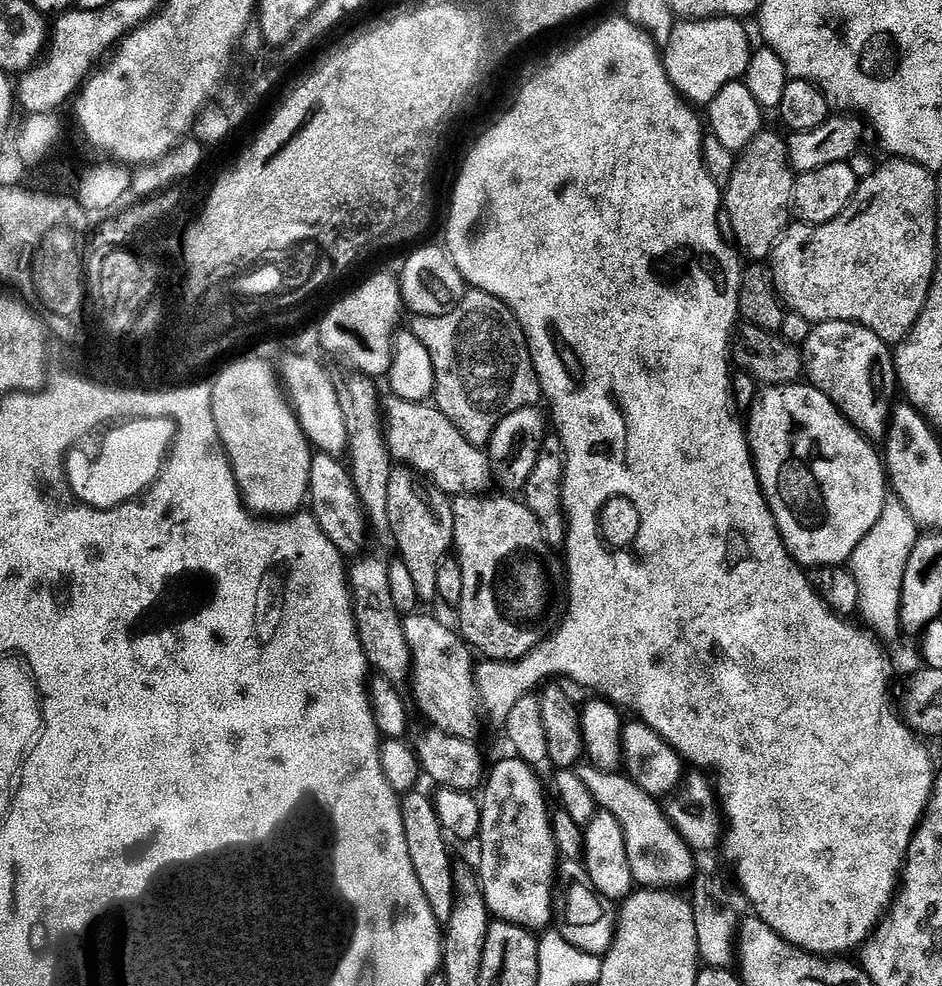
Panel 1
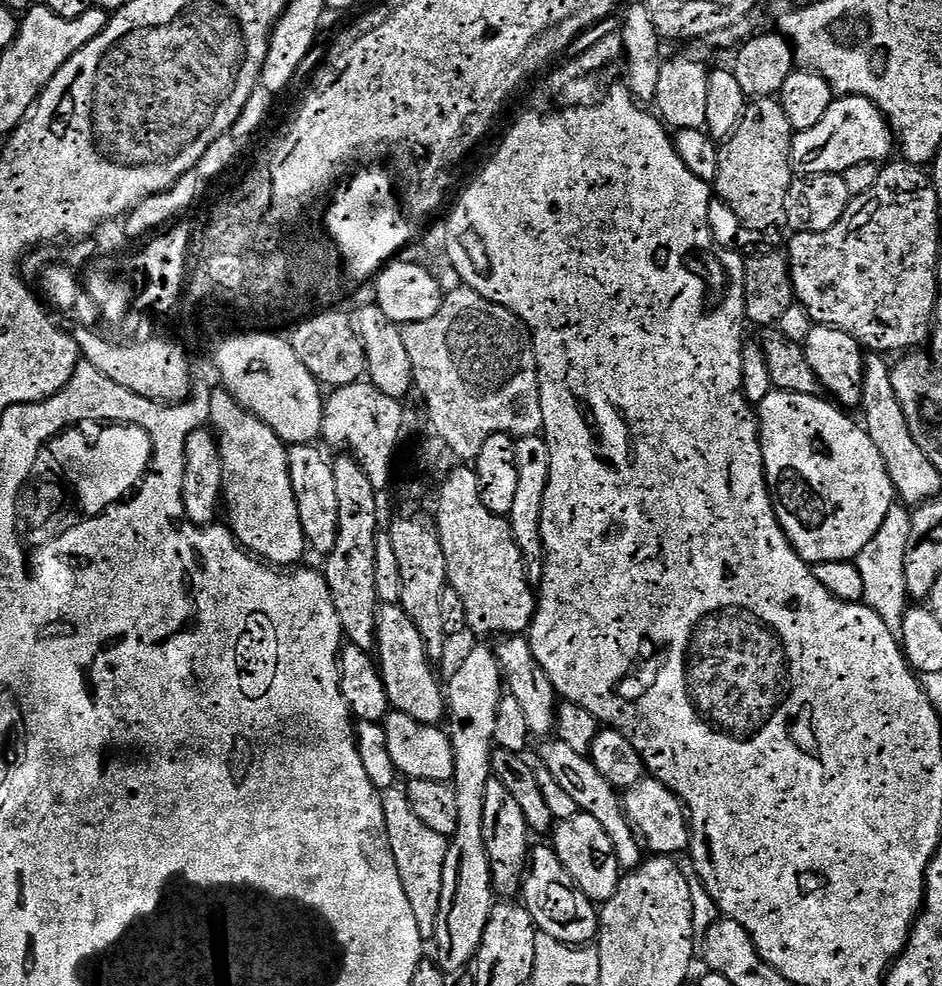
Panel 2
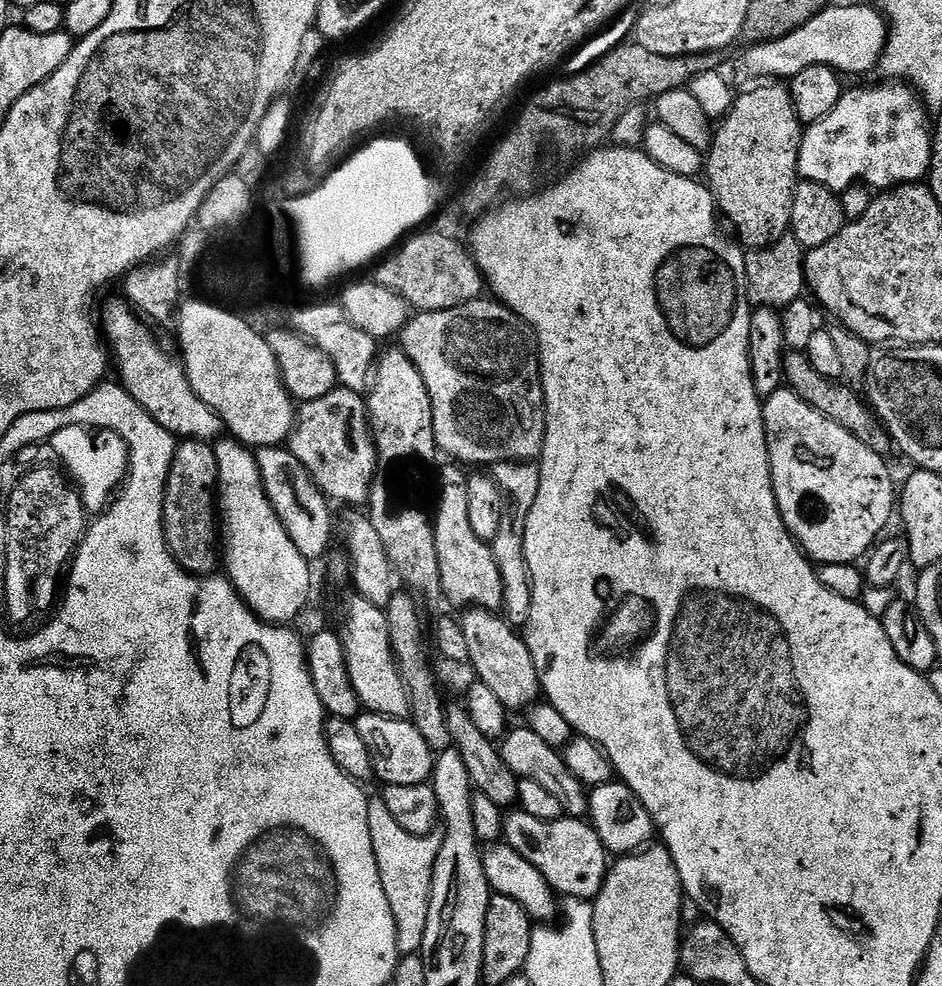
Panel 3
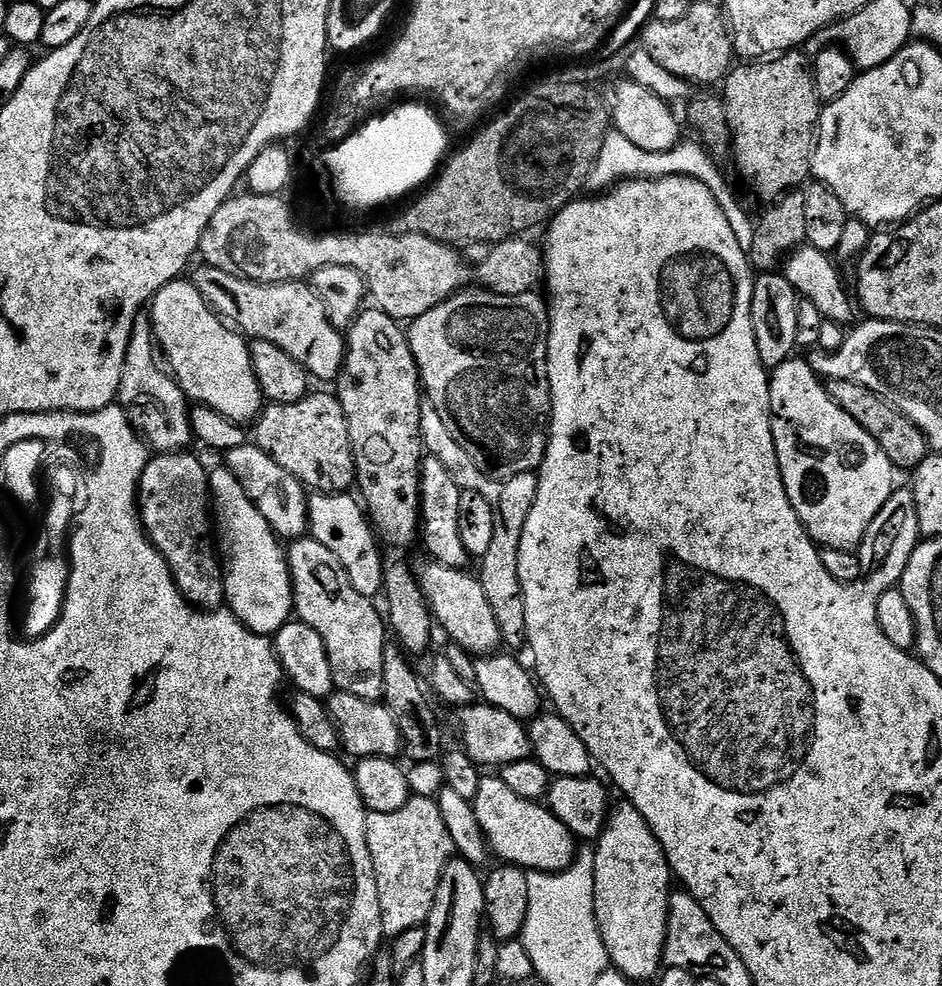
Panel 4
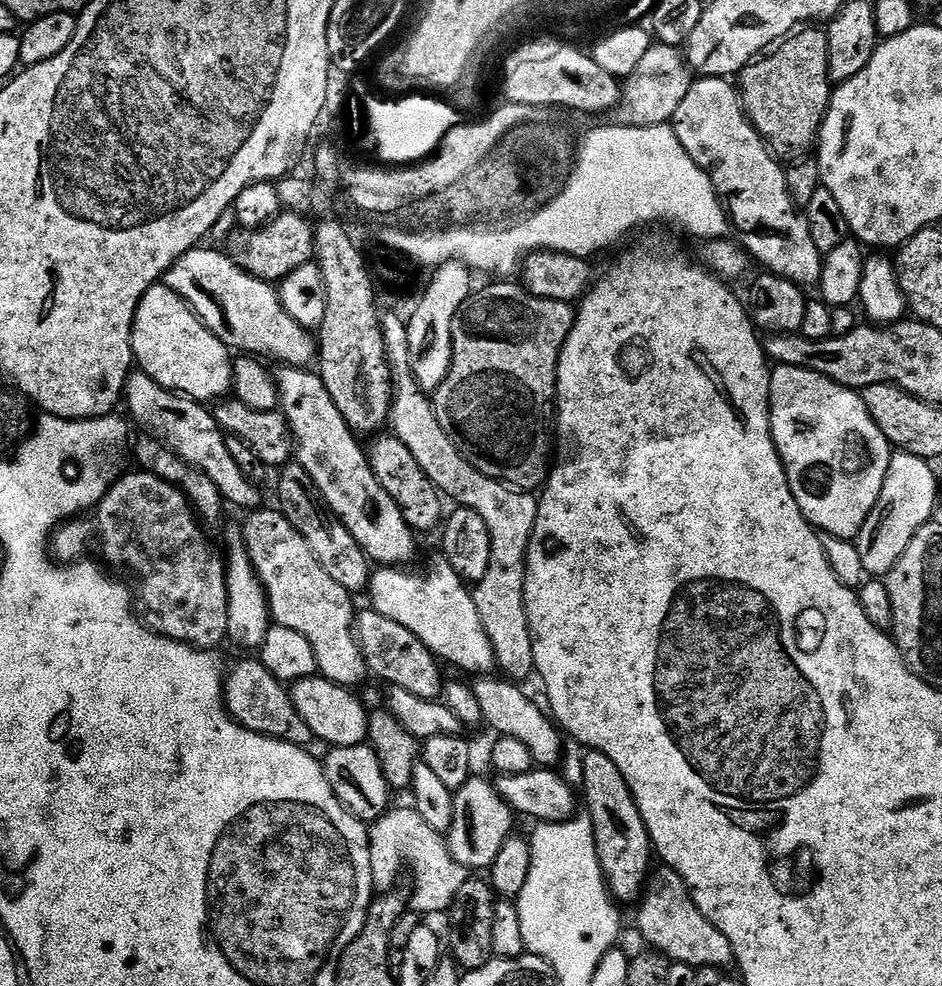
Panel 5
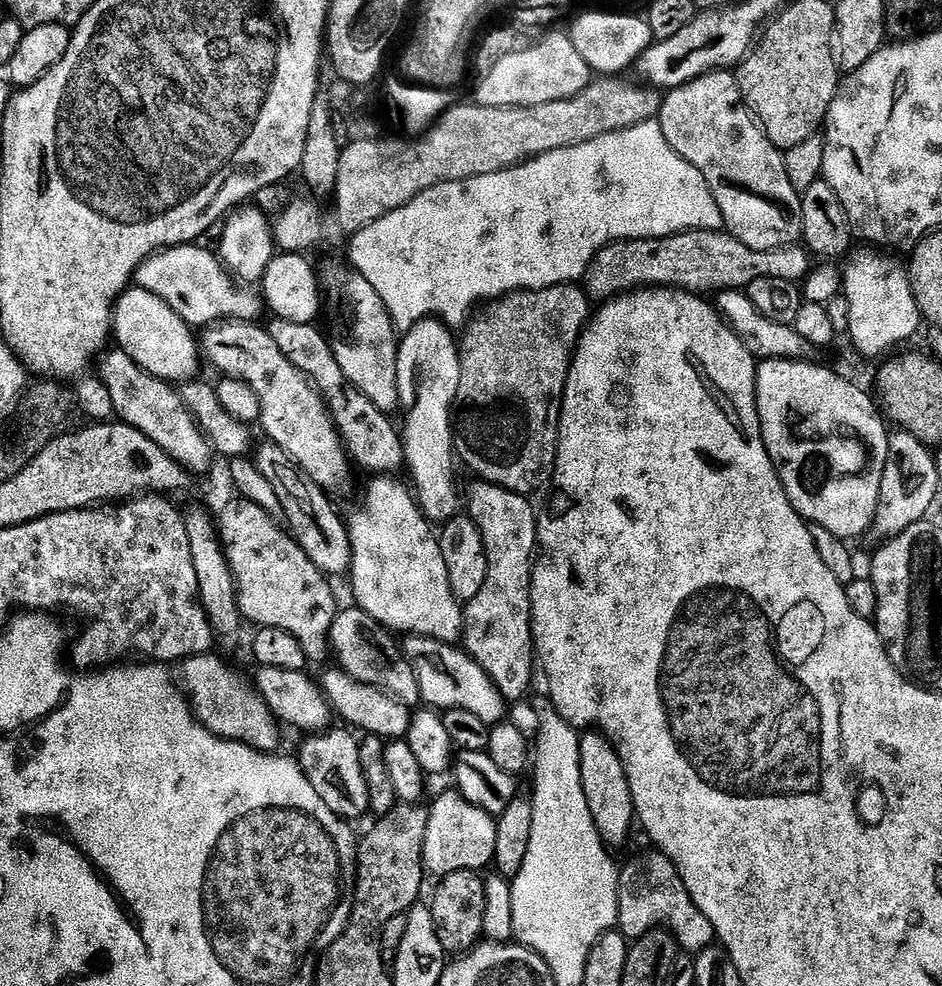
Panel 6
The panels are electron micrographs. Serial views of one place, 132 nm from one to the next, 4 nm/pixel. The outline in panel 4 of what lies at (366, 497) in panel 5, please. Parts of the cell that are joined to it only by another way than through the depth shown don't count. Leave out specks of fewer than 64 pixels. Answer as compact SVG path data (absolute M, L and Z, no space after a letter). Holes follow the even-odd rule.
M428 562L424 573L419 573L420 586L428 597L434 620L452 635L451 639L460 644L473 657L483 658L501 651L502 637L498 618L486 598L486 590L480 585L475 575L467 576L467 571L459 568L448 568L445 564Z

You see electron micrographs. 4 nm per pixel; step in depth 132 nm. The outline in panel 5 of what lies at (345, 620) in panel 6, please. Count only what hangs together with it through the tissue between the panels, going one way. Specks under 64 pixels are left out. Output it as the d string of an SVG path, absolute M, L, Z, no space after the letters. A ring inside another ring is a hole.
M366 608L357 613L354 631L364 664L373 677L388 682L391 687L407 690L423 700L436 700L441 697L444 685L444 677L440 674L441 665L429 648L417 635L411 634L406 626L378 614L373 608Z

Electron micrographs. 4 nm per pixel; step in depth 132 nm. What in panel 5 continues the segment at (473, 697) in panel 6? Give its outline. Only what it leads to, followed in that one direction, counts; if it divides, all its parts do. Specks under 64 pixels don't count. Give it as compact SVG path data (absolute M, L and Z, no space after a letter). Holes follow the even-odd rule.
M480 678L475 681L474 687L476 690L476 697L482 706L482 714L484 715L484 724L487 727L493 728L493 733L501 736L509 736L510 738L518 738L518 742L523 742L527 748L530 749L533 761L540 766L554 766L559 763L561 759L564 745L560 740L561 733L554 725L552 718L544 711L540 710L539 706L523 692L519 683L513 682L507 678L499 678L500 680L488 680L492 678Z

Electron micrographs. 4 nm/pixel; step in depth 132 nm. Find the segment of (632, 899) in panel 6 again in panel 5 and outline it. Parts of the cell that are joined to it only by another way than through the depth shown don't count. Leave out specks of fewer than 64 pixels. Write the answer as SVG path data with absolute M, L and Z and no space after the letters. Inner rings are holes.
M657 867L647 877L646 887L639 901L640 913L636 916L636 924L644 935L649 949L660 952L669 961L677 964L689 964L697 970L701 968L727 969L733 963L732 947L717 928L698 910L692 900L686 882L672 868Z

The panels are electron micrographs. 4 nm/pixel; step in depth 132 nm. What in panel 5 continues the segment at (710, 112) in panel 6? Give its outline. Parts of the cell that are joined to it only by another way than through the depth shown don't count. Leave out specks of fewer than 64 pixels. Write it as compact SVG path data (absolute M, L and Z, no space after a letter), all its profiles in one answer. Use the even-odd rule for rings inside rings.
M700 78L693 83L686 98L682 98L682 106L678 106L675 116L670 121L678 142L682 142L682 150L686 150L690 158L694 158L698 167L707 176L711 176L712 185L721 204L724 205L731 227L741 232L741 236L738 236L739 243L743 244L753 261L757 265L765 264L769 273L784 276L795 284L819 285L823 259L818 246L814 246L814 238L810 238L807 215L792 200L781 161L773 155L765 144L764 137L756 133L756 128L745 116L739 91L728 84L731 83L724 78Z

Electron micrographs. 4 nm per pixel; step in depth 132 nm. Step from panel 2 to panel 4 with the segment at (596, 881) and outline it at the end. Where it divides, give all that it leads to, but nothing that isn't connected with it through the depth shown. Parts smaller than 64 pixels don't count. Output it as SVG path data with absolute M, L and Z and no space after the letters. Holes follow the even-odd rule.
M488 775L481 779L474 807L489 849L495 855L497 852L501 861L532 872L563 872L569 868L578 855L578 840L572 831L543 803L518 798L499 775Z

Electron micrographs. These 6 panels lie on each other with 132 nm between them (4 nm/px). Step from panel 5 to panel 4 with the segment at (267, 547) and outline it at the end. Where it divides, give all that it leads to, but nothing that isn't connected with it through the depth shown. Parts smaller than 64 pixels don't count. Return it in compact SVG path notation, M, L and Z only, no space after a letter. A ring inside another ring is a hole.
M296 538L291 544L287 553L294 585L294 612L299 623L322 634L339 691L349 692L363 700L379 701L384 695L386 647L386 620L381 609L379 612L369 597L354 590L346 570L338 558L334 558L334 554L322 546L322 542L311 538Z

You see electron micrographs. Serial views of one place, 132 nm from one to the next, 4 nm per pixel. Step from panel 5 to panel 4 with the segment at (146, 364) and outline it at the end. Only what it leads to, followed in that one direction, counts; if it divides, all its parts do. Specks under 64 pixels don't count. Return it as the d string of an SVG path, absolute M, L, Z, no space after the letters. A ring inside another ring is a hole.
M191 279L170 280L161 288L150 300L150 324L163 355L168 355L166 364L176 383L189 401L199 401L228 421L241 426L247 425L247 420L255 421L265 407L266 397L256 375L253 349L248 349L249 341L217 315Z

